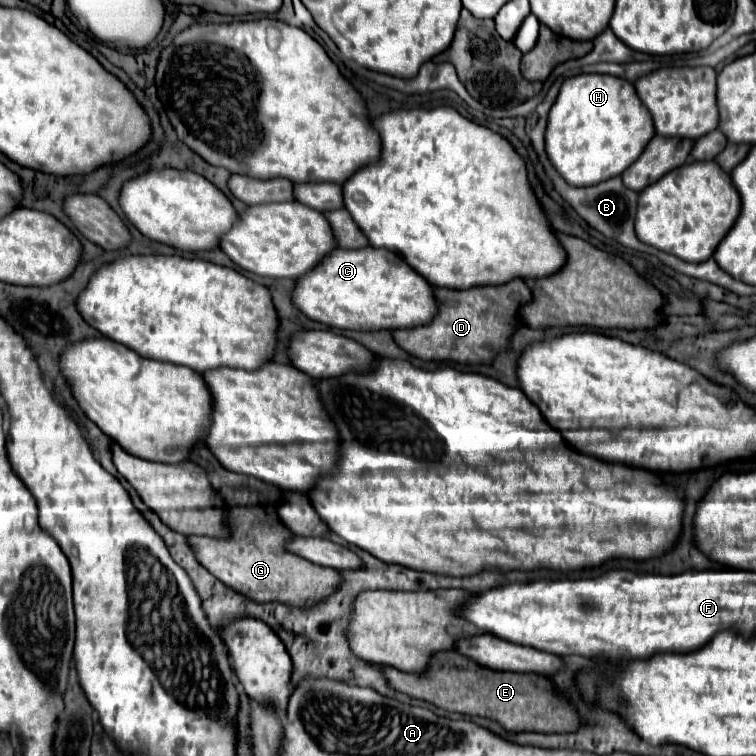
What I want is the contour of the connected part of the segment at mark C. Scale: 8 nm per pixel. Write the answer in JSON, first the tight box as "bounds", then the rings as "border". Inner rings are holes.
{"bounds":[294,248,436,330],"border":[[[336,248],[316,268],[302,276],[294,290],[294,304],[312,320],[340,330],[392,330],[426,324],[436,312],[432,286],[398,254],[384,248]]]}

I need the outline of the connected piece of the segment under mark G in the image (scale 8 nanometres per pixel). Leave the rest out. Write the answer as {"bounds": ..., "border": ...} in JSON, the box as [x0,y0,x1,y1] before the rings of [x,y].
{"bounds":[190,444,342,608],"border":[[[204,444],[196,446],[192,452],[192,462],[206,466],[212,474],[212,484],[218,494],[230,502],[238,502],[238,512],[232,512],[232,536],[230,538],[208,538],[208,536],[190,536],[190,544],[196,550],[200,564],[214,574],[220,582],[230,586],[232,590],[248,596],[254,602],[280,602],[288,606],[312,608],[312,604],[320,604],[320,600],[332,596],[336,588],[342,584],[342,576],[336,570],[324,568],[308,562],[286,550],[286,544],[294,538],[294,534],[282,524],[278,516],[280,496],[282,492],[276,486],[270,486],[262,480],[254,480],[248,476],[238,476],[228,472],[224,466],[220,468],[218,460],[204,448]]]}

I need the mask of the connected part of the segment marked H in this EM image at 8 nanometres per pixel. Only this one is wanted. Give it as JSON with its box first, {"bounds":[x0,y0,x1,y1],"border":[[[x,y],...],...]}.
{"bounds":[546,74,654,186],"border":[[[580,74],[564,80],[550,110],[546,152],[568,184],[588,186],[620,176],[638,160],[654,134],[648,108],[636,100],[632,82],[608,74]]]}

